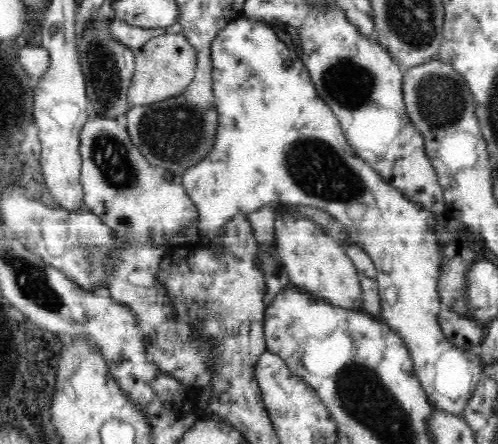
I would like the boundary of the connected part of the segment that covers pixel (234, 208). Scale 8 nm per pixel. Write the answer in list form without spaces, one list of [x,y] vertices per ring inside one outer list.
[[[245,16],[238,17],[233,22],[230,22],[226,27],[223,27],[219,34],[212,38],[210,42],[210,60],[212,63],[212,84],[214,96],[216,98],[217,110],[220,117],[219,134],[217,136],[214,150],[208,158],[204,158],[195,167],[189,168],[184,174],[181,182],[183,187],[196,209],[196,224],[199,228],[202,237],[214,238],[221,230],[222,226],[230,224],[230,220],[236,216],[248,216],[249,214],[258,212],[261,208],[275,206],[276,204],[288,204],[294,207],[304,206],[322,209],[324,212],[329,212],[336,220],[344,226],[349,234],[350,240],[355,240],[356,245],[366,251],[373,260],[377,268],[377,277],[375,281],[379,284],[379,299],[380,299],[380,319],[390,327],[394,332],[398,333],[406,348],[408,349],[410,358],[413,362],[414,372],[426,398],[431,404],[445,410],[460,415],[462,408],[466,406],[466,402],[470,400],[475,386],[482,378],[482,366],[480,366],[479,355],[476,352],[464,351],[452,344],[445,336],[439,323],[439,314],[441,311],[440,299],[438,298],[438,289],[436,289],[436,280],[440,274],[440,244],[435,236],[435,221],[432,214],[416,207],[414,203],[402,195],[392,186],[384,183],[380,176],[376,174],[364,163],[362,159],[356,156],[352,147],[348,144],[343,130],[339,125],[339,120],[334,114],[334,111],[328,107],[328,104],[319,96],[316,91],[315,84],[311,79],[309,70],[302,62],[302,56],[295,51],[295,46],[289,39],[276,32],[270,23],[248,19]]]

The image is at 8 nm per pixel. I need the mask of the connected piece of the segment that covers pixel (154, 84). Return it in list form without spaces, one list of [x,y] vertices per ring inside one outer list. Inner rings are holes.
[[[168,34],[150,39],[135,50],[135,72],[126,90],[127,101],[134,106],[152,104],[168,96],[184,92],[196,70],[196,51],[186,42],[184,36]]]

